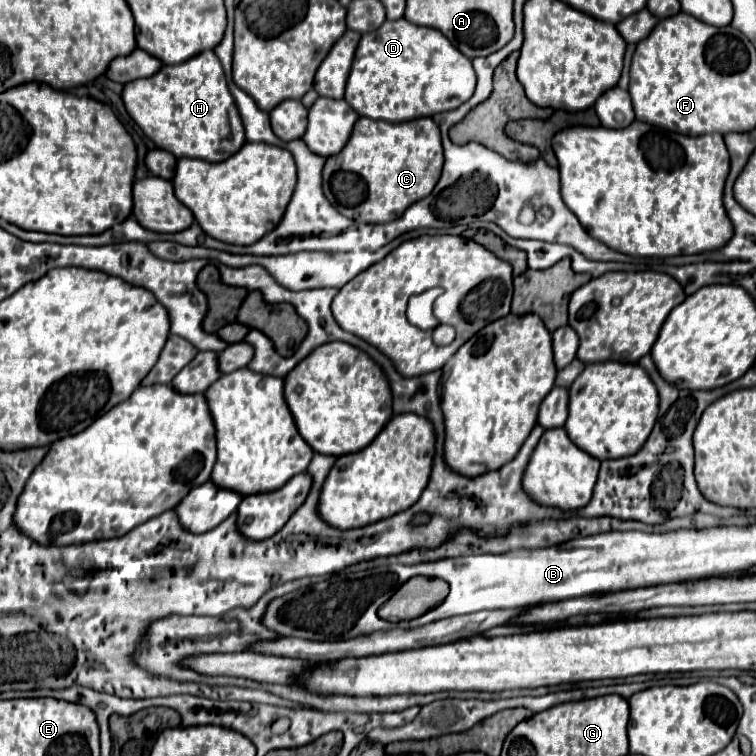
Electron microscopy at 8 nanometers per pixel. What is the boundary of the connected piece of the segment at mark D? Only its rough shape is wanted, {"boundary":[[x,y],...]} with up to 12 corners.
{"boundary":[[407,19],[363,33],[345,101],[399,123],[455,109],[471,61]]}

